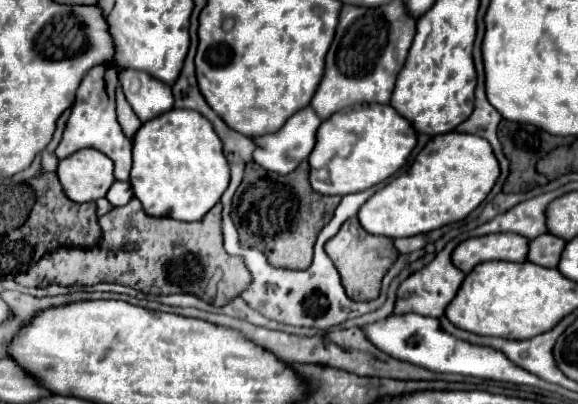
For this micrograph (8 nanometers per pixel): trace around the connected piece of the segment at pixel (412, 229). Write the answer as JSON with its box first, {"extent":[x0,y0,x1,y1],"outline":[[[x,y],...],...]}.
{"extent":[358,132,500,238],"outline":[[[462,132],[440,134],[424,146],[406,174],[394,178],[386,188],[380,188],[360,208],[358,220],[366,232],[388,238],[426,234],[464,220],[488,196],[498,176],[500,166],[488,140]]]}

